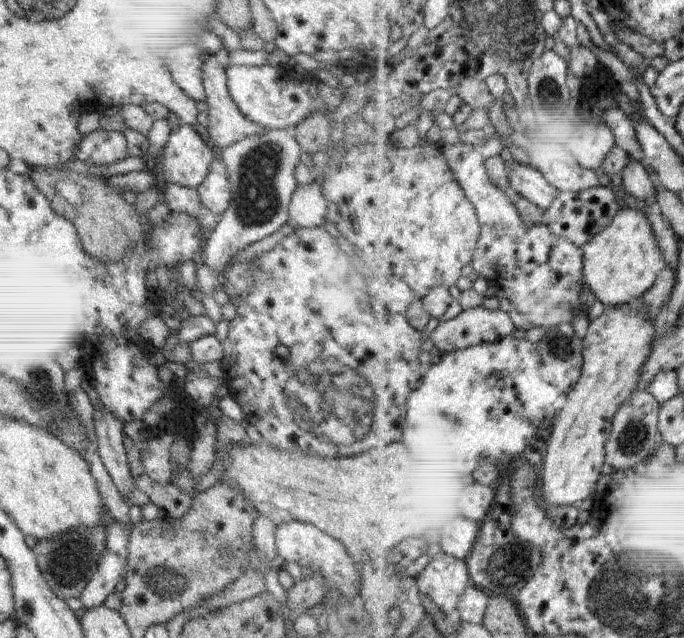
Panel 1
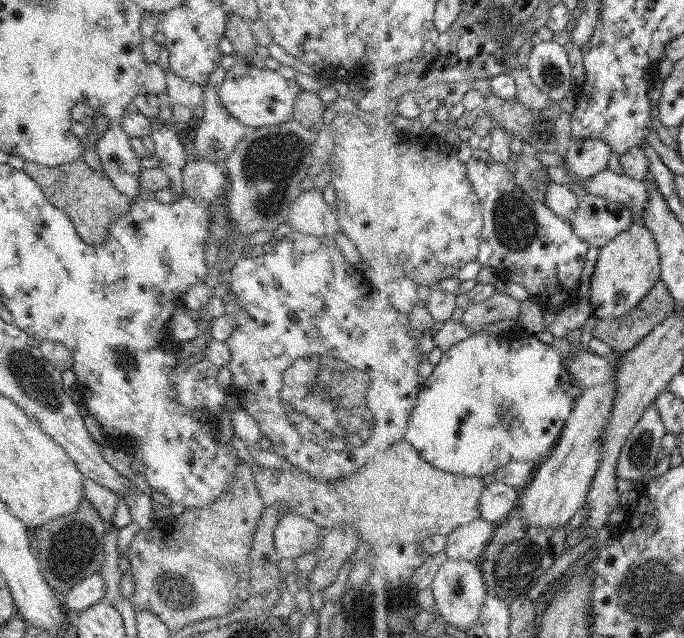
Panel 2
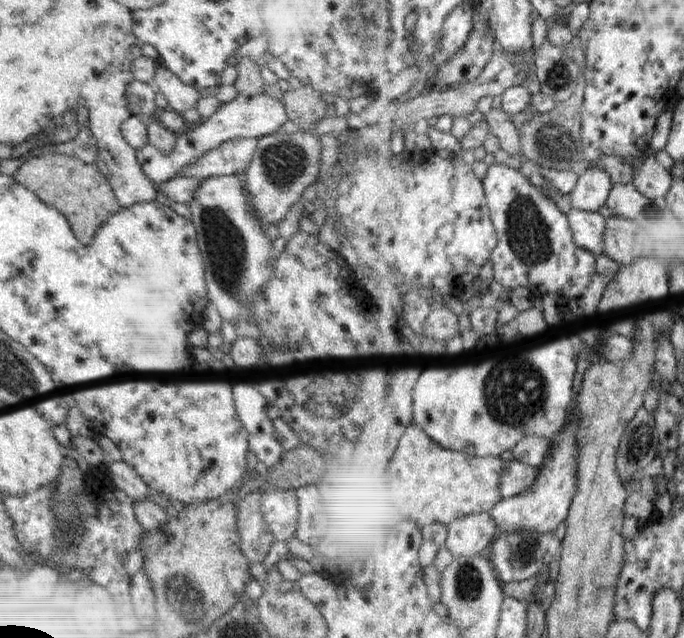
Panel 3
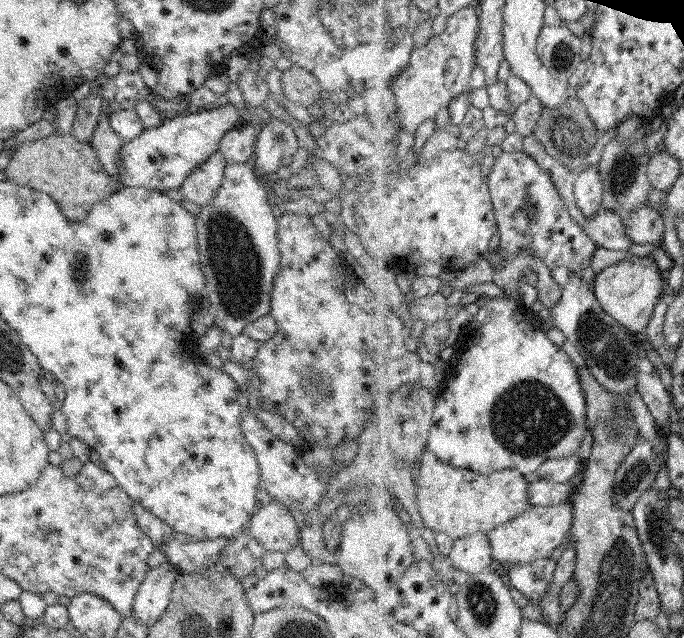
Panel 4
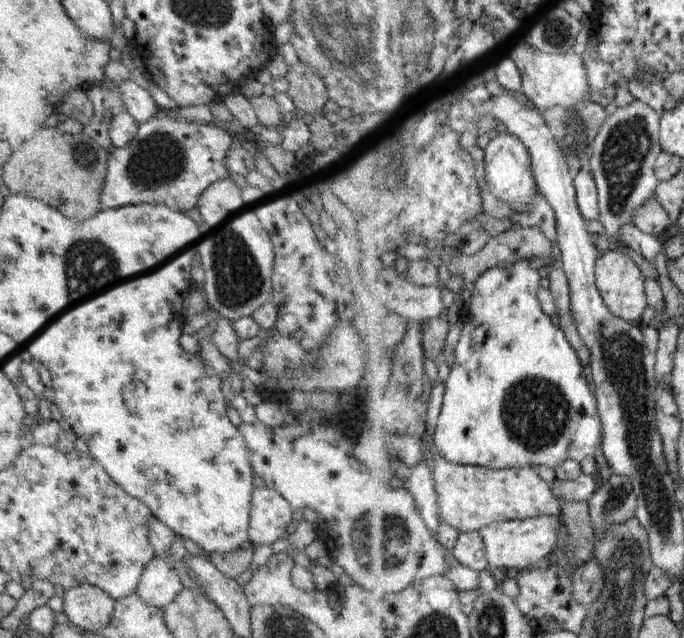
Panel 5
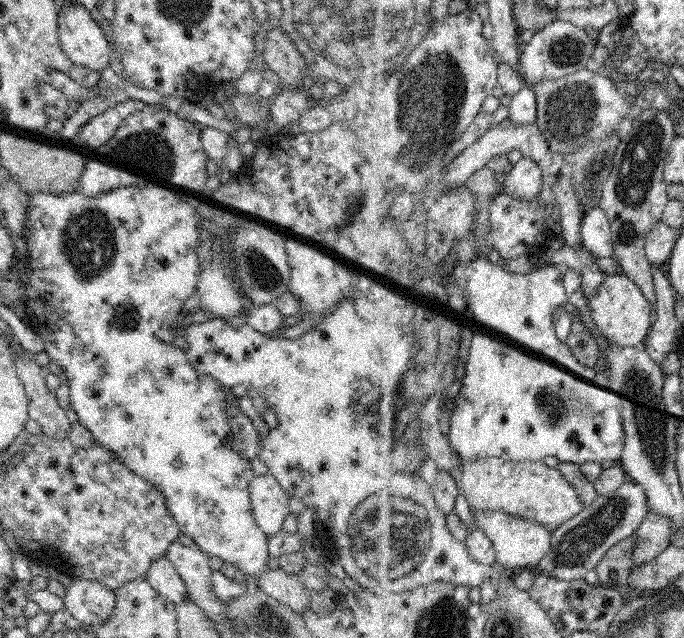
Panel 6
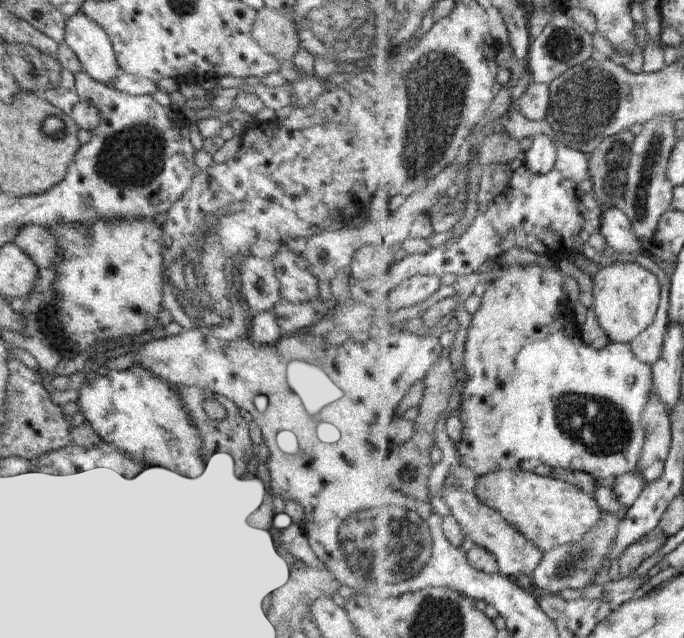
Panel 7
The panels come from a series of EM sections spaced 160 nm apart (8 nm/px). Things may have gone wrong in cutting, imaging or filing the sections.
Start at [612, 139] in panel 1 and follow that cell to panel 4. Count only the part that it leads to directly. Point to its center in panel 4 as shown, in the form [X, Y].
[590, 186]

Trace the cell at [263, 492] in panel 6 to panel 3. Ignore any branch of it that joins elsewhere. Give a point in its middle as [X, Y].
[281, 508]

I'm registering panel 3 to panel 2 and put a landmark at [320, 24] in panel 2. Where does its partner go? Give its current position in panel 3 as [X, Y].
[322, 34]

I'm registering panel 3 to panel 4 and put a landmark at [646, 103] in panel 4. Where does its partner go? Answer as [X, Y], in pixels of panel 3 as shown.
[649, 117]

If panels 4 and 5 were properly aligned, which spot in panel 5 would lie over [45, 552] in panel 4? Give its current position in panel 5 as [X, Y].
[41, 546]

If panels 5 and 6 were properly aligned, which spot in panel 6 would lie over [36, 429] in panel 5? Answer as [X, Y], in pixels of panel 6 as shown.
[47, 431]

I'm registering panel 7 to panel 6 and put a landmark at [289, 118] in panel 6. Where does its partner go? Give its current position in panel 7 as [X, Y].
[292, 111]

